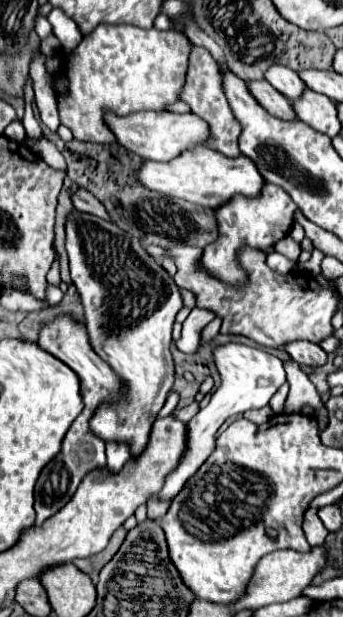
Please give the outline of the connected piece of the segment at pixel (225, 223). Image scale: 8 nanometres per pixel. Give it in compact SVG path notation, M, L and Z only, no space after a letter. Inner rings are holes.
M274 184L262 186L260 194L254 198L244 198L242 194L236 194L226 204L216 208L218 238L214 244L204 248L202 266L206 270L210 270L210 274L214 274L216 278L222 278L222 282L228 282L232 286L242 286L246 282L246 274L238 266L236 250L242 246L250 246L250 248L258 248L258 250L274 246L292 228L296 208L298 206L292 202L292 198Z

